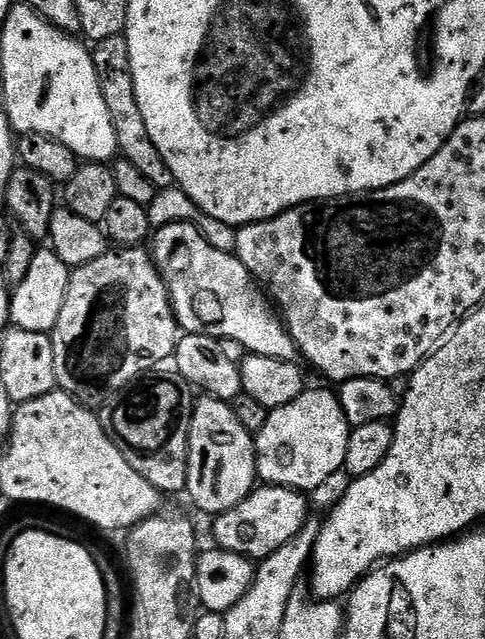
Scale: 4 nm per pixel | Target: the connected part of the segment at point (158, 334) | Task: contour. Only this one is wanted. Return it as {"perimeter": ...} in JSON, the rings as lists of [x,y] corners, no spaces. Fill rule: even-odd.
{"perimeter":[[[113,248],[108,252],[101,254],[95,260],[91,260],[85,266],[78,266],[70,273],[69,291],[67,300],[63,300],[63,312],[59,312],[59,320],[55,328],[51,331],[53,347],[55,348],[55,380],[57,389],[65,391],[66,394],[78,399],[82,406],[90,408],[104,407],[116,394],[129,386],[138,378],[156,371],[160,362],[165,362],[174,357],[177,349],[177,340],[179,337],[179,327],[177,317],[173,314],[173,307],[169,305],[169,294],[165,291],[165,283],[161,280],[161,273],[153,263],[153,255],[145,248]]]}

